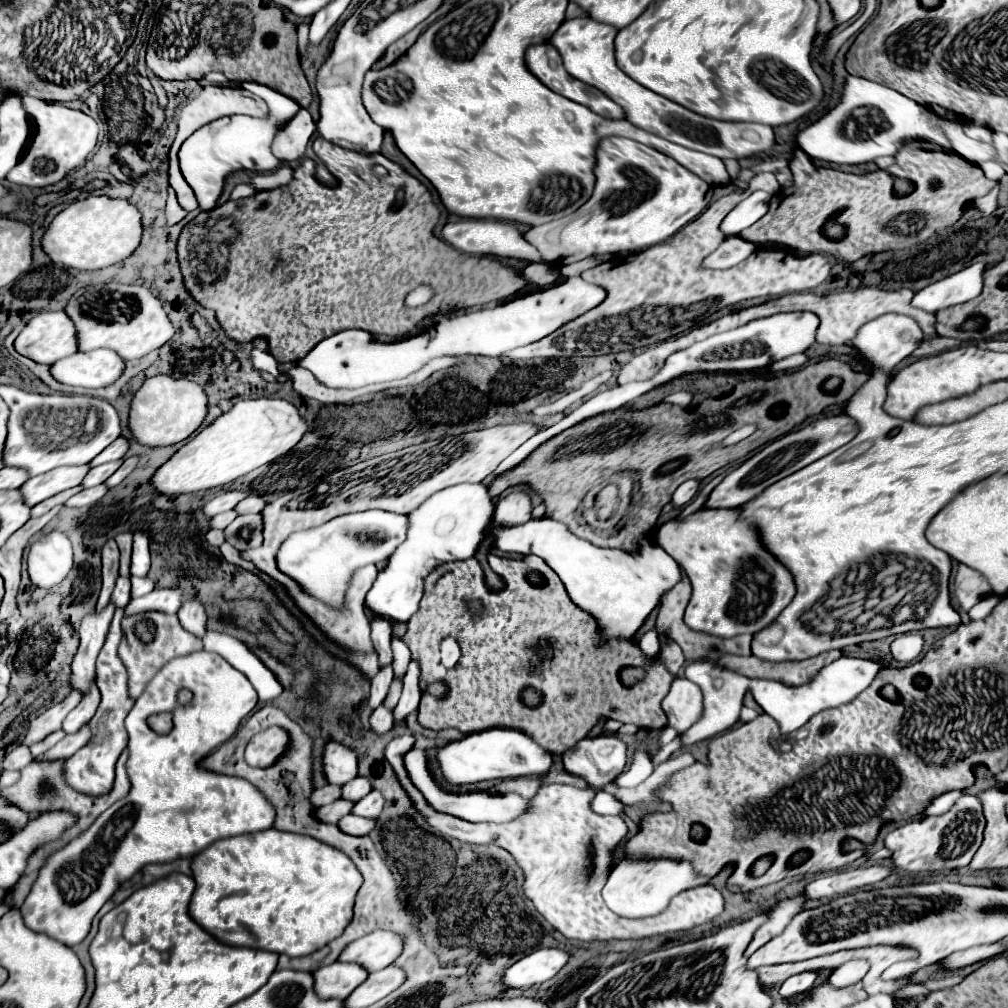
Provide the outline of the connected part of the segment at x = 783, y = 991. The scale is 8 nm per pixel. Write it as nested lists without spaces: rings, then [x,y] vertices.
[[[805,971],[786,979],[779,988],[779,994],[785,998],[793,998],[807,992],[815,985],[817,971]]]

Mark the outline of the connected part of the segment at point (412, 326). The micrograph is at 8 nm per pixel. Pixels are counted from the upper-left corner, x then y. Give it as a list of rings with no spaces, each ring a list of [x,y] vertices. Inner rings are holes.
[[[321,136],[313,142],[313,150],[325,162],[333,180],[319,180],[317,164],[305,158],[295,168],[293,180],[287,186],[259,192],[243,202],[229,200],[209,212],[201,212],[179,236],[177,252],[185,286],[201,306],[215,310],[229,338],[237,342],[265,338],[277,362],[297,362],[317,342],[345,328],[361,328],[375,336],[383,334],[401,340],[413,336],[423,318],[437,316],[441,310],[503,302],[519,296],[531,284],[547,288],[561,278],[559,272],[543,262],[529,264],[523,272],[517,272],[489,256],[467,256],[435,238],[435,204],[423,200],[423,194],[429,194],[429,190],[401,164],[381,152],[365,154],[347,150]],[[373,166],[385,168],[387,176],[377,176]],[[399,190],[405,194],[401,206],[397,206]],[[419,284],[431,284],[437,294],[425,308],[409,310],[403,306],[403,300]]]

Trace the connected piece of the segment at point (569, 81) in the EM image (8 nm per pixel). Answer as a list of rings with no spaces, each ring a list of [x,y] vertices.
[[[553,44],[529,46],[529,50],[527,50],[527,54],[525,54],[525,60],[527,60],[529,70],[533,70],[533,74],[537,74],[537,78],[539,78],[541,82],[545,82],[545,86],[549,86],[553,92],[557,92],[557,94],[561,94],[561,96],[565,96],[565,98],[569,98],[569,100],[573,100],[573,102],[579,102],[579,104],[583,104],[583,106],[587,106],[587,108],[591,108],[593,112],[601,114],[603,118],[613,118],[613,120],[623,120],[623,118],[625,118],[625,112],[621,110],[621,106],[617,106],[617,102],[613,102],[613,100],[611,100],[607,94],[603,94],[601,90],[597,90],[597,88],[593,88],[593,86],[589,86],[589,84],[585,84],[585,82],[573,78],[573,76],[565,70],[565,66],[561,64],[561,56],[557,54],[557,48],[555,48]]]

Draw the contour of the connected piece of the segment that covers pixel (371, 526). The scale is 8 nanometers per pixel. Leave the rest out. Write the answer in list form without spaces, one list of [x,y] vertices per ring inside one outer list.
[[[367,510],[333,518],[319,528],[289,536],[277,554],[279,570],[295,578],[315,598],[339,608],[343,604],[343,592],[353,570],[365,564],[379,564],[387,560],[389,554],[393,554],[393,550],[405,540],[407,526],[409,516],[385,510]]]

